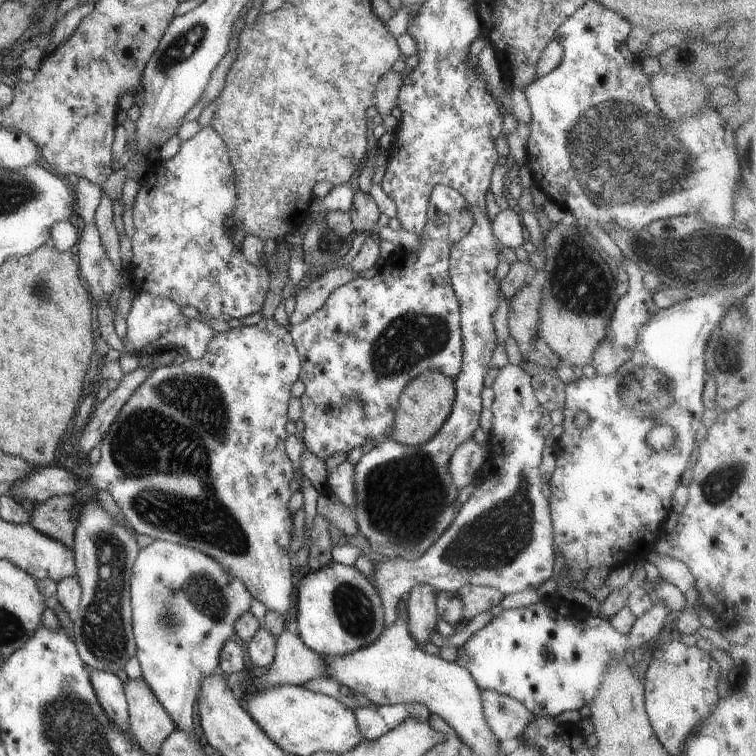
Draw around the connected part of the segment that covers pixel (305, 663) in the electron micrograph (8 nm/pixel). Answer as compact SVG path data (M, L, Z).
M284 630L276 636L276 643L274 646L274 657L271 664L267 667L268 672L263 674L260 678L251 680L252 685L256 689L264 689L272 687L273 685L303 685L306 680L315 677L328 677L328 671L324 664L324 658L319 653L313 652L307 648L298 635L291 634L291 632Z

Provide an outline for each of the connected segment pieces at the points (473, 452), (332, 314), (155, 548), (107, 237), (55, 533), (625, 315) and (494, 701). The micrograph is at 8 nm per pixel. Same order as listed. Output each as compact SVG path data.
M472 438L459 444L451 455L448 464L452 483L458 489L470 483L473 478L473 472L487 460L490 460L489 454L488 444L481 446Z
M436 185L428 198L426 216L433 224L427 224L431 228L425 234L420 233L419 251L399 251L384 261L375 276L368 279L355 277L338 286L329 293L321 308L289 328L300 358L299 379L304 384L299 398L299 420L304 429L299 437L307 450L323 462L334 453L344 457L351 448L360 447L365 440L375 444L389 439L399 395L405 385L421 372L435 369L451 378L459 372L462 359L460 316L448 273L448 256L452 244L469 232L473 224L472 214L466 200L456 190Z
M161 539L139 548L130 568L129 588L135 655L142 669L142 679L167 711L174 728L196 734L193 730L193 704L200 680L218 672L221 647L233 634L235 619L242 612L249 611L252 596L239 578L231 576L210 556Z
M102 192L100 203L94 212L93 223L99 233L107 258L119 272L124 272L119 259L119 226L113 219L112 204L113 201Z
M53 495L40 503L32 504L29 524L39 532L72 548L73 533L77 524L81 502L73 495Z
M591 224L587 226L585 232L589 232L599 243L599 246L607 250L611 258L617 259L620 264L619 268L622 268L628 274L628 289L623 296L617 299L613 314L604 330L604 339L600 343L597 343L597 346L593 349L592 361L590 362L590 365L595 369L597 375L610 375L613 374L623 362L631 358L636 346L638 329L640 326L643 326L644 322L647 322L647 319L653 313L658 311L658 308L652 301L652 291L645 289L641 283L641 277L644 275L644 272L637 268L635 263L629 263L629 261L622 256L620 250L616 247L616 244L608 233L599 228L599 226L591 226Z
M483 689L480 691L480 699L484 719L499 742L517 739L534 718L518 700L500 692Z

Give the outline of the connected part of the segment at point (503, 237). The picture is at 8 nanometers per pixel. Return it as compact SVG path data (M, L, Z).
M511 207L501 209L490 222L493 236L501 247L517 248L523 244L520 212Z

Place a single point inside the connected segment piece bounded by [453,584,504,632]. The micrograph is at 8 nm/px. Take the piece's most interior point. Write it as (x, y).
(475, 598)

